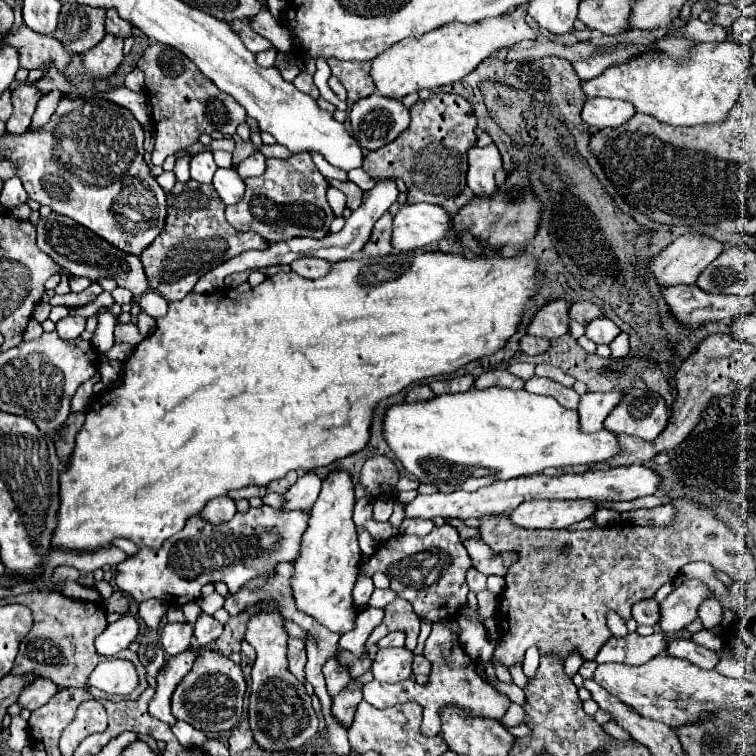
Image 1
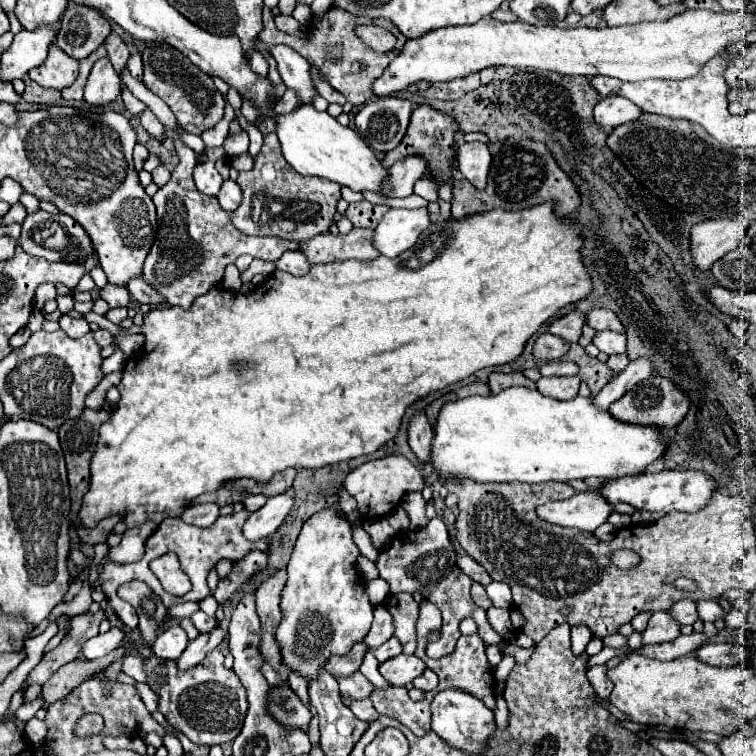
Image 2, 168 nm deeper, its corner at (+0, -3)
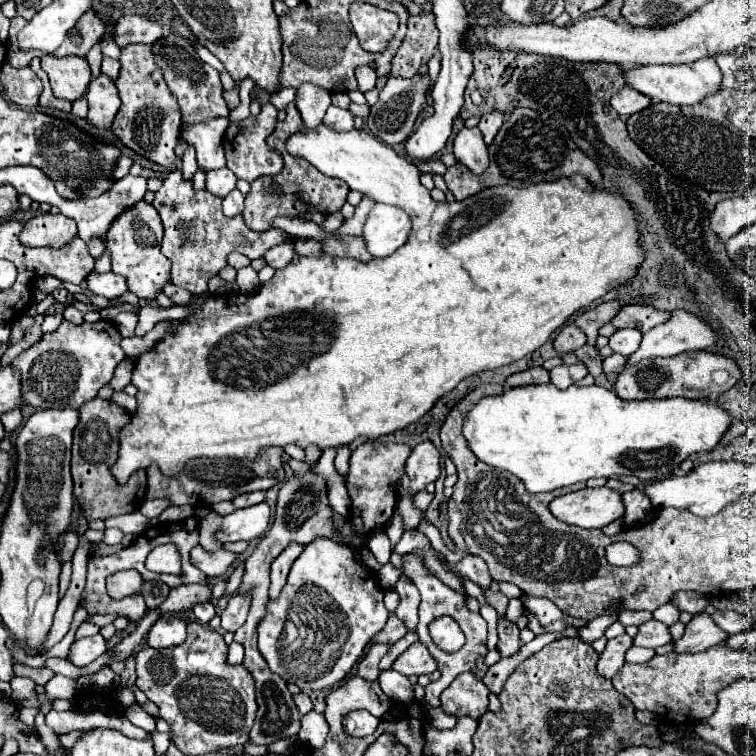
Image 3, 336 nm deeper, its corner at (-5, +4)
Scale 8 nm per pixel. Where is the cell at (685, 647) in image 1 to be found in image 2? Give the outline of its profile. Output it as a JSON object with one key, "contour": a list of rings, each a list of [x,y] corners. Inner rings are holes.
{"contour":[[[709,642],[695,650],[695,658],[709,666],[733,666],[737,664],[737,658],[739,658],[739,664],[749,662],[749,652],[739,644],[731,646],[731,644],[711,644]]]}

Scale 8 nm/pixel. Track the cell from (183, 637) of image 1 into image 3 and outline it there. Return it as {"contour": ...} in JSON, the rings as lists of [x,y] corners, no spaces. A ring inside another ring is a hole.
{"contour":[[[162,615],[148,631],[148,645],[162,649],[182,645],[186,639],[186,623],[178,615]]]}

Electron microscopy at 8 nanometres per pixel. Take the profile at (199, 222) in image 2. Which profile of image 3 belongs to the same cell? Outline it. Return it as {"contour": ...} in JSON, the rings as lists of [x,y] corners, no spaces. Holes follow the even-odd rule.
{"contour":[[[172,171],[162,179],[162,187],[156,191],[154,203],[158,215],[164,223],[164,241],[162,253],[172,261],[172,283],[188,289],[194,295],[200,295],[208,289],[208,279],[218,275],[226,267],[226,255],[238,251],[250,259],[258,259],[266,249],[282,243],[294,241],[294,237],[268,229],[256,233],[246,227],[242,215],[228,219],[222,213],[222,199],[204,191],[194,191],[192,181],[184,181],[180,171]]]}

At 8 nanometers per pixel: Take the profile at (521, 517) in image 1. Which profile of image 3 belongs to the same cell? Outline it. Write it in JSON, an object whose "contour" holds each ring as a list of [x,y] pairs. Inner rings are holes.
{"contour":[[[608,487],[582,489],[556,497],[550,503],[550,511],[556,519],[582,527],[582,529],[600,529],[624,515],[622,495]]]}

